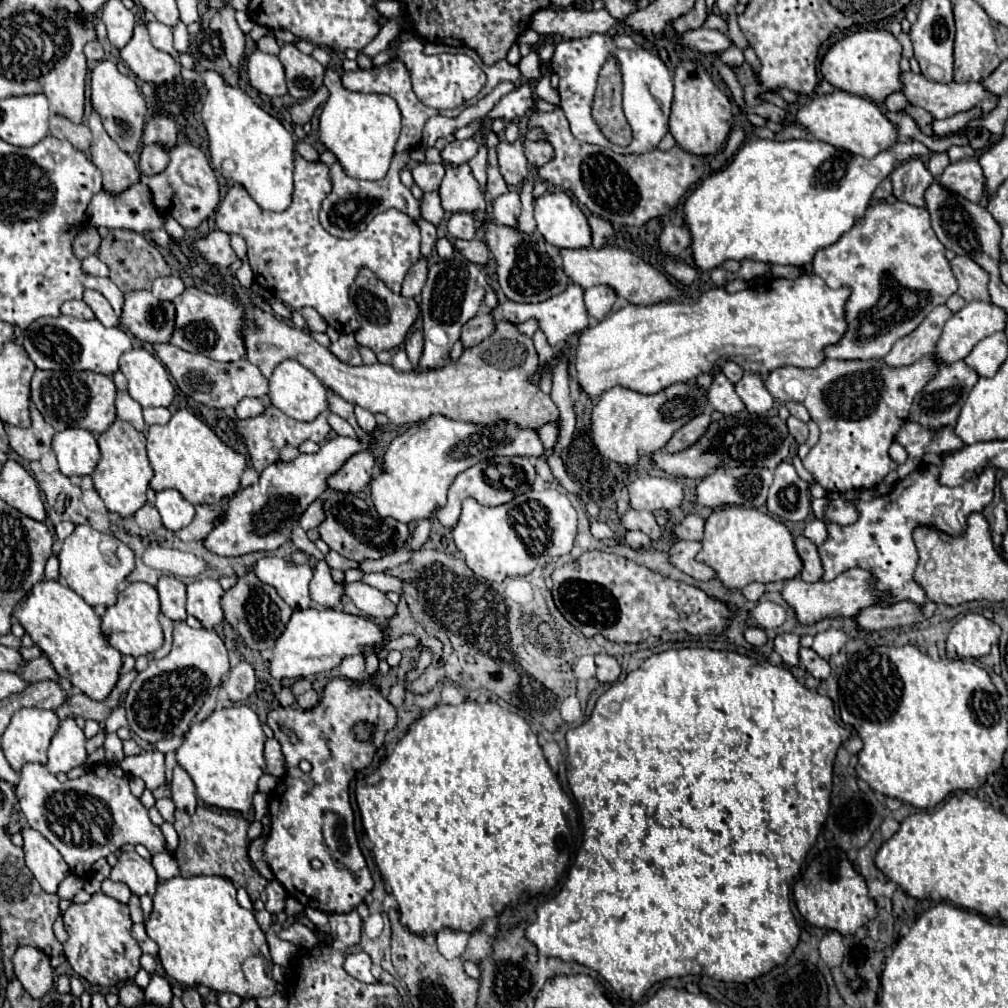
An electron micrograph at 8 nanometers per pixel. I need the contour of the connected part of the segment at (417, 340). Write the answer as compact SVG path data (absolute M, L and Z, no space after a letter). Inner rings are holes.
M414 332L410 334L410 338L404 342L404 350L412 362L412 366L418 364L420 356L422 356L422 348L424 348L424 340L422 340L422 332Z

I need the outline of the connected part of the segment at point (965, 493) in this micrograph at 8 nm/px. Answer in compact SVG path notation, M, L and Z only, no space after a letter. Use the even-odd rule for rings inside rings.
M938 466L916 468L900 484L896 484L890 494L868 500L868 502L852 500L852 504L858 508L858 520L848 526L840 526L826 518L826 510L832 504L828 496L814 498L812 500L814 516L822 520L828 528L826 542L818 546L818 554L824 568L822 580L826 582L834 580L844 570L860 566L874 576L872 594L876 596L878 606L892 606L904 600L924 606L926 592L914 580L914 570L918 566L918 552L912 540L912 532L918 526L926 526L926 528L946 532L948 536L962 536L966 532L968 516L972 512L982 512L992 502L994 486L996 486L994 468L984 470L980 476L956 488L940 486L936 476L938 476ZM944 508L952 508L952 510L956 508L956 514L952 516L952 512L944 512Z

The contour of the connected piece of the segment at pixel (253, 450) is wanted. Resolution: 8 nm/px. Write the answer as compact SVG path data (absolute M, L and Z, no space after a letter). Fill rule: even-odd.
M268 406L266 412L262 412L254 418L246 418L246 420L236 418L238 438L248 446L248 454L250 454L250 460L252 460L252 466L256 468L256 472L262 472L262 468L276 462L278 454L284 446L296 446L298 448L304 440L312 440L312 442L320 444L328 438L330 430L332 428L326 420L326 414L316 416L312 422L298 422L298 420L292 420L290 416L286 416L282 410L278 410L274 406Z

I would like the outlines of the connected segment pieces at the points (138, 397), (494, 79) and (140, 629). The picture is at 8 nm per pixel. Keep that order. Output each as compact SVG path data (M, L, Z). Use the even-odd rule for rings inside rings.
M132 348L120 358L120 370L128 380L130 396L142 406L170 406L174 386L164 364L146 348Z
M476 56L476 64L486 72L486 76L488 76L488 84L484 86L484 96L496 86L496 84L500 84L500 82L520 82L520 70L516 68L516 66L512 66L508 60L500 60L498 64L494 64L494 66L486 66L478 56Z
M144 582L128 584L122 592L118 592L116 604L106 608L106 614L102 616L102 632L108 638L108 642L122 654L130 654L134 658L152 654L164 644L162 628L158 624L158 612L160 600L156 588Z

